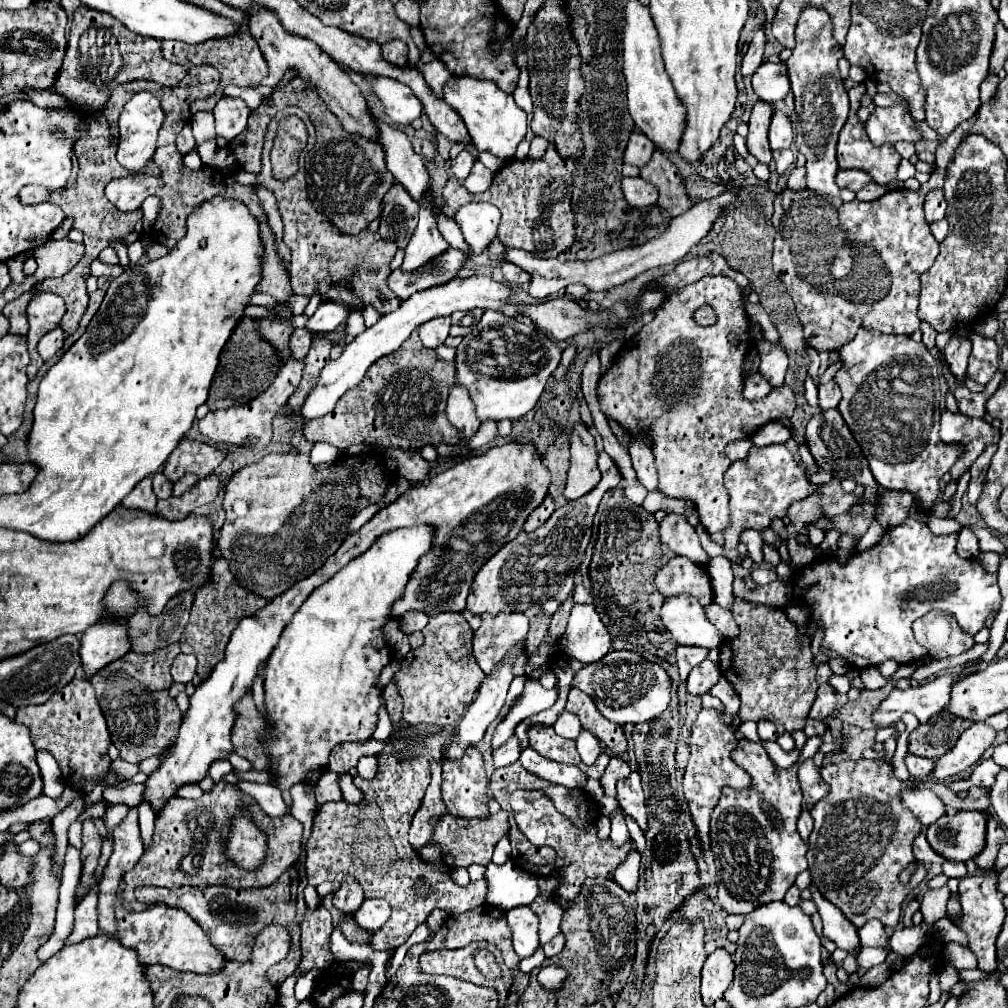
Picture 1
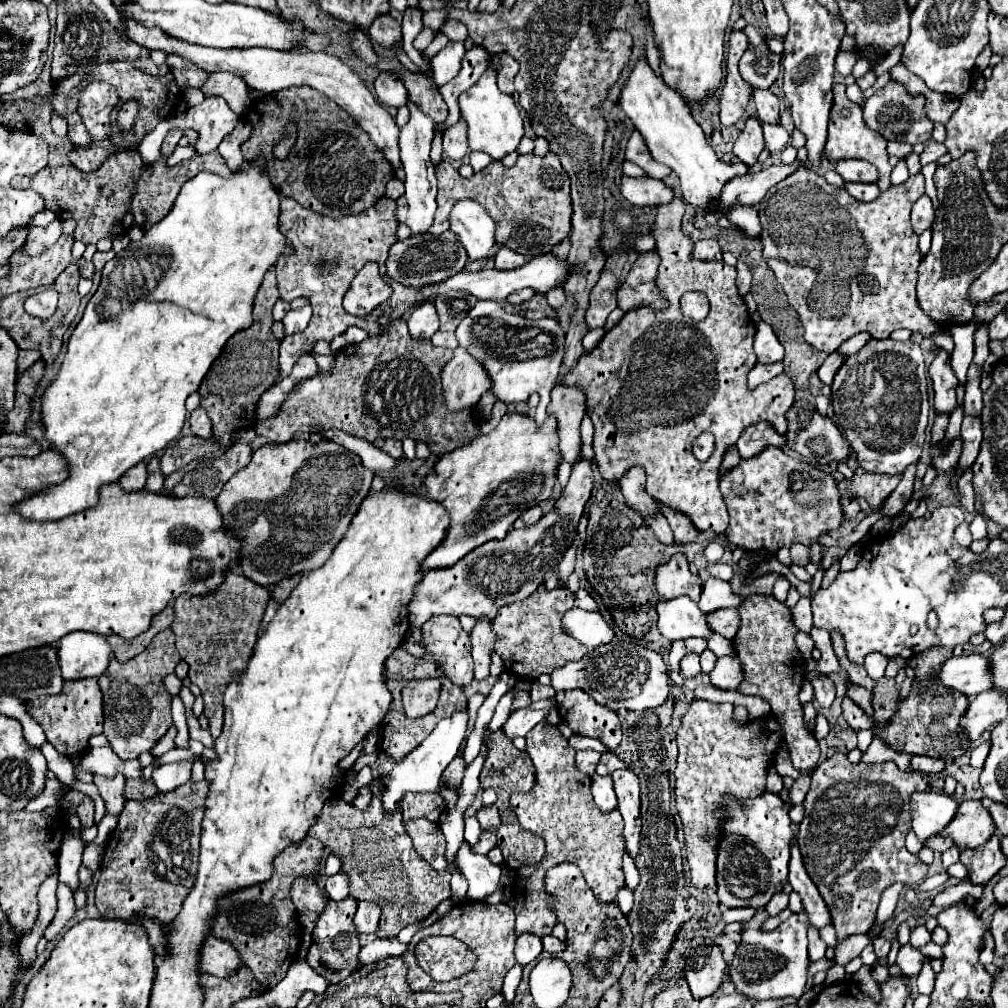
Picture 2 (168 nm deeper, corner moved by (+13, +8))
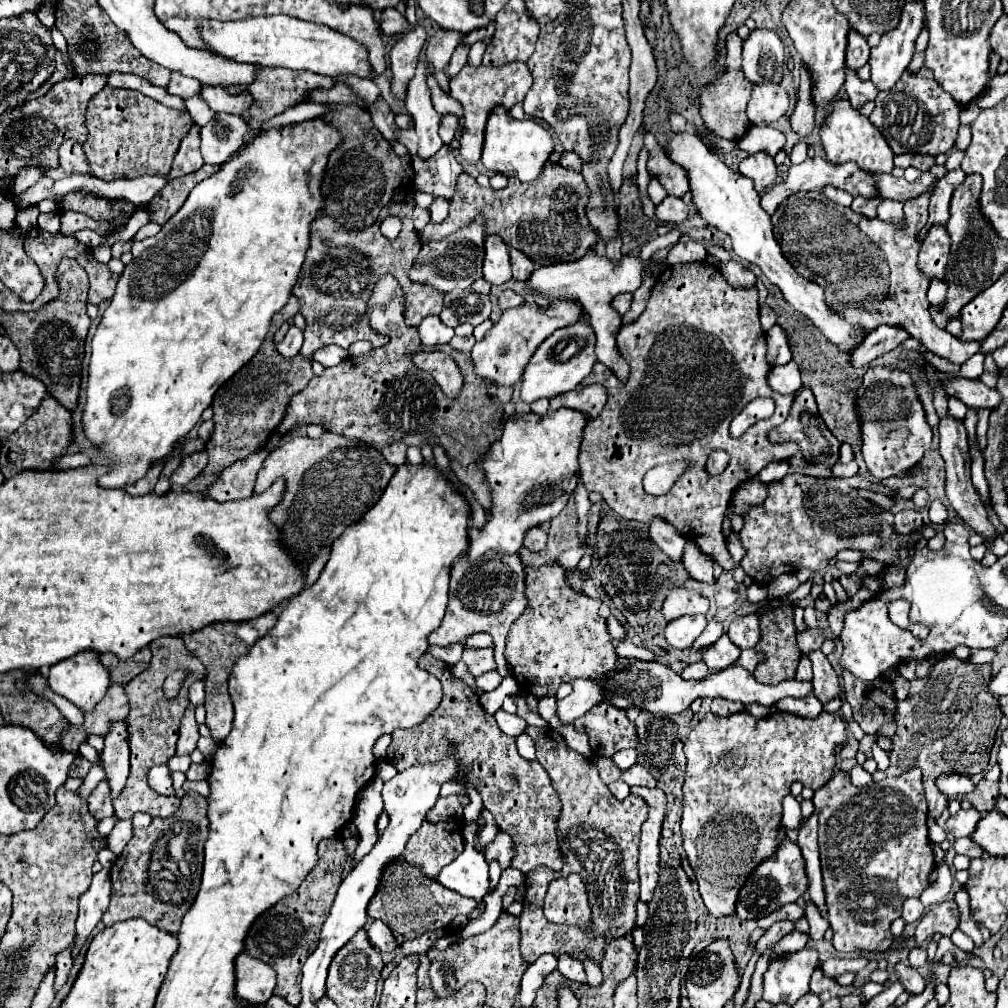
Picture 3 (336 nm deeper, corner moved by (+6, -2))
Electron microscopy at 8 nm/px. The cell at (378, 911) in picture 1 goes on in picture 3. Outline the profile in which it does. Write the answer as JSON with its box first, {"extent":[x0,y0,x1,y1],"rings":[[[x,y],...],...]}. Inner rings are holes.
{"extent":[368,919,396,951],"rings":[[[376,919],[368,925],[368,937],[370,937],[370,943],[380,951],[394,951],[396,949],[396,941],[394,941],[392,931],[380,919]]]}

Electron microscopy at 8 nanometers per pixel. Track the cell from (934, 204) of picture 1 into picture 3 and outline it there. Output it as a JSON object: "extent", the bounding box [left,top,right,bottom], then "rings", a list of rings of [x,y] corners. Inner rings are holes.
{"extent":[918,225,950,279],"rings":[[[934,225],[928,229],[926,239],[922,241],[918,267],[928,279],[944,279],[944,267],[948,263],[950,253],[950,237],[942,225]]]}

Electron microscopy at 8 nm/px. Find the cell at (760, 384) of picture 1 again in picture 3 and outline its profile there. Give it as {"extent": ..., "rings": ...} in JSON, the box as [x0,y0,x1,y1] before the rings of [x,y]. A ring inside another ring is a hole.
{"extent":[768,361,802,393],"rings":[[[790,361],[788,365],[772,367],[768,375],[768,385],[772,391],[778,391],[778,393],[796,393],[802,387],[798,365]]]}

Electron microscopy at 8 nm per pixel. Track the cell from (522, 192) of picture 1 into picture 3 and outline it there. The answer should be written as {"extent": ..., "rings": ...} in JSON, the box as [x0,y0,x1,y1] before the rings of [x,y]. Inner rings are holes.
{"extent":[420,163,596,267],"rings":[[[546,163],[542,175],[530,183],[522,183],[520,179],[510,177],[508,187],[496,191],[492,187],[480,187],[474,177],[462,173],[456,183],[456,191],[450,203],[450,213],[442,223],[428,223],[420,231],[422,243],[430,243],[436,239],[446,239],[454,231],[470,225],[478,215],[484,217],[486,233],[498,233],[506,245],[522,251],[530,257],[538,267],[546,263],[574,261],[584,257],[596,241],[596,233],[592,231],[584,207],[588,201],[588,189],[580,173],[566,169],[562,165]]]}

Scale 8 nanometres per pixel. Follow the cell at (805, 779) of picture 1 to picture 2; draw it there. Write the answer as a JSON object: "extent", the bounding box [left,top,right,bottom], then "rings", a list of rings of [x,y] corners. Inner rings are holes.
{"extent":[735,595,819,803],"rings":[[[749,595],[739,607],[739,615],[741,629],[735,637],[735,651],[739,661],[749,667],[745,669],[745,683],[743,687],[739,687],[739,691],[747,695],[759,695],[769,701],[773,713],[779,717],[779,721],[783,721],[783,729],[787,729],[787,747],[793,767],[801,773],[801,777],[789,789],[789,797],[793,803],[803,803],[811,781],[807,771],[815,769],[815,765],[819,763],[819,745],[817,739],[811,737],[805,729],[803,707],[797,699],[805,677],[805,661],[795,647],[797,627],[793,625],[789,609],[771,595]]]}

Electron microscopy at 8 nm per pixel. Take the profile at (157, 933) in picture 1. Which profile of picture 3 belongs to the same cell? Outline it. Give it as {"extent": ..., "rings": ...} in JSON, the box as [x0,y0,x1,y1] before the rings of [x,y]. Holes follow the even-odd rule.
{"extent":[234,953,276,1005],"rings":[[[240,953],[234,963],[236,973],[236,997],[246,999],[254,1005],[262,1005],[272,997],[274,985],[276,985],[276,973],[272,967],[262,963],[260,959],[254,959],[246,953]]]}

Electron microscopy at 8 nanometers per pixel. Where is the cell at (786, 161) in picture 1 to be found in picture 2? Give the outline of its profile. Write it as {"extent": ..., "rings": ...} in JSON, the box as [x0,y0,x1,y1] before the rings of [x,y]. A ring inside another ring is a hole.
{"extent":[761,123,789,151],"rings":[[[761,123],[763,135],[765,135],[765,143],[767,149],[773,151],[782,151],[783,147],[789,143],[789,133],[781,127],[781,125],[769,125],[769,123]]]}

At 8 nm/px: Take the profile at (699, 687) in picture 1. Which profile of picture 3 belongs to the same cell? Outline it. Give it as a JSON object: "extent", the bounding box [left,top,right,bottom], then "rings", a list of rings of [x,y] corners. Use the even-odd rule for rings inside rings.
{"extent":[680,661,708,681],"rings":[[[698,661],[694,665],[688,665],[680,675],[682,675],[682,679],[688,679],[688,681],[700,681],[700,679],[706,679],[708,667],[706,667],[706,663]]]}

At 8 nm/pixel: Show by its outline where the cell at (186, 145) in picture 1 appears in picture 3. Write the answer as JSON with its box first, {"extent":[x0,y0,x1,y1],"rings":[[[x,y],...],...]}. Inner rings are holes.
{"extent":[82,87,192,181],"rings":[[[104,87],[86,109],[88,139],[82,145],[92,175],[114,181],[138,175],[168,175],[178,147],[192,127],[192,117],[184,111],[164,107],[152,97],[134,89]]]}

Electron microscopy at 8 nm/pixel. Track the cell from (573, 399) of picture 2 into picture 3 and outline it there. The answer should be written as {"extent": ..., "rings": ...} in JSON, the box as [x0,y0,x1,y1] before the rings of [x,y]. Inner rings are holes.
{"extent":[550,385,606,421],"rings":[[[588,385],[588,387],[576,387],[574,391],[562,393],[550,401],[550,409],[574,409],[588,417],[588,421],[594,421],[606,403],[606,389],[600,385]]]}

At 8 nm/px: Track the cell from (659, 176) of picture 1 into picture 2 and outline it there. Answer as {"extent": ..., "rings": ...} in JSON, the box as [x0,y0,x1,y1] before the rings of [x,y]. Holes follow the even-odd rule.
{"extent":[561,197,795,533],"rings":[[[681,197],[671,201],[671,205],[657,207],[657,211],[659,213],[651,229],[661,258],[655,283],[669,307],[663,311],[651,307],[627,311],[625,317],[605,333],[591,353],[581,355],[577,365],[561,377],[561,383],[577,385],[587,393],[587,415],[595,427],[593,463],[609,485],[619,485],[621,477],[631,467],[643,467],[647,473],[647,493],[655,501],[661,501],[663,505],[687,515],[697,531],[713,529],[715,533],[723,533],[729,525],[727,507],[719,493],[717,481],[723,455],[729,447],[735,447],[739,435],[749,425],[759,421],[771,423],[779,435],[785,435],[785,413],[795,401],[795,387],[787,373],[775,377],[773,387],[755,387],[755,391],[747,387],[747,373],[757,363],[753,353],[755,323],[735,285],[735,267],[727,265],[725,261],[699,261],[693,257],[693,241],[681,231],[681,219],[685,213],[685,201]],[[687,291],[699,291],[707,295],[711,309],[703,321],[693,321],[681,315],[679,299]],[[705,431],[715,435],[715,453],[719,455],[711,457],[707,463],[699,463],[691,453],[691,445],[693,439]]]}

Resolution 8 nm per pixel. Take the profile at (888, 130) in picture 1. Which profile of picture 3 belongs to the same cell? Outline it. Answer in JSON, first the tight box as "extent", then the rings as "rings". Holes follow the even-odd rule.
{"extent":[870,69,960,155],"rings":[[[920,69],[916,75],[904,73],[892,89],[880,91],[874,103],[876,109],[870,115],[870,121],[884,135],[896,155],[938,155],[948,153],[954,147],[960,127],[960,105],[950,99],[946,91],[942,91],[942,87],[934,81],[934,75],[930,75],[928,69]]]}

